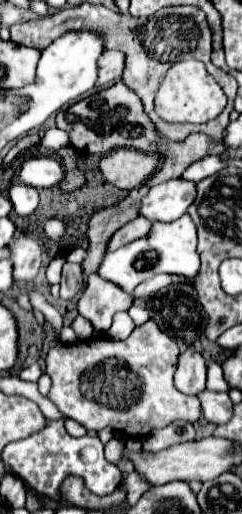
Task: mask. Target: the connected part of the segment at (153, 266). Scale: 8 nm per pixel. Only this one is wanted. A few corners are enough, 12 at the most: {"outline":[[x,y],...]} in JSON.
{"outline":[[188,214],[108,252],[104,280],[132,292],[156,274],[200,272]]}

